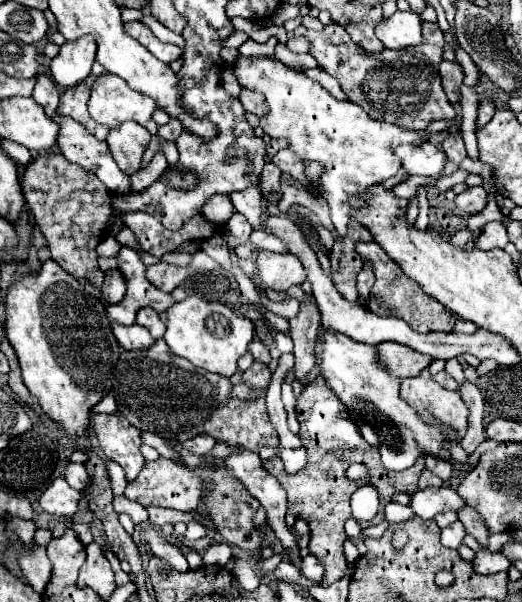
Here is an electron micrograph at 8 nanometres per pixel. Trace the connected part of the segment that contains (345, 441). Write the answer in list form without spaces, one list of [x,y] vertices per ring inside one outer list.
[[[321,375],[309,387],[305,387],[301,391],[301,395],[297,399],[297,421],[301,425],[299,435],[301,435],[303,447],[307,449],[307,465],[301,471],[287,475],[282,461],[277,456],[263,461],[263,467],[287,491],[289,513],[299,519],[305,519],[309,523],[309,527],[311,527],[309,553],[315,555],[321,561],[321,565],[325,567],[325,577],[321,581],[321,585],[331,585],[335,579],[339,579],[347,571],[347,563],[345,563],[345,555],[343,555],[343,543],[345,543],[347,535],[345,535],[343,525],[351,517],[349,499],[361,487],[361,483],[351,483],[345,477],[347,467],[353,463],[365,463],[369,467],[367,483],[371,483],[379,491],[381,503],[379,503],[377,517],[373,517],[371,521],[359,521],[361,527],[371,527],[371,525],[379,525],[383,521],[383,509],[391,501],[393,493],[399,493],[399,491],[413,493],[417,489],[417,479],[419,479],[421,471],[425,469],[425,461],[423,461],[423,457],[419,457],[419,461],[413,465],[413,471],[391,473],[391,471],[383,469],[377,447],[363,441],[361,433],[355,429],[357,425],[351,423],[345,405],[325,385],[325,379]]]

